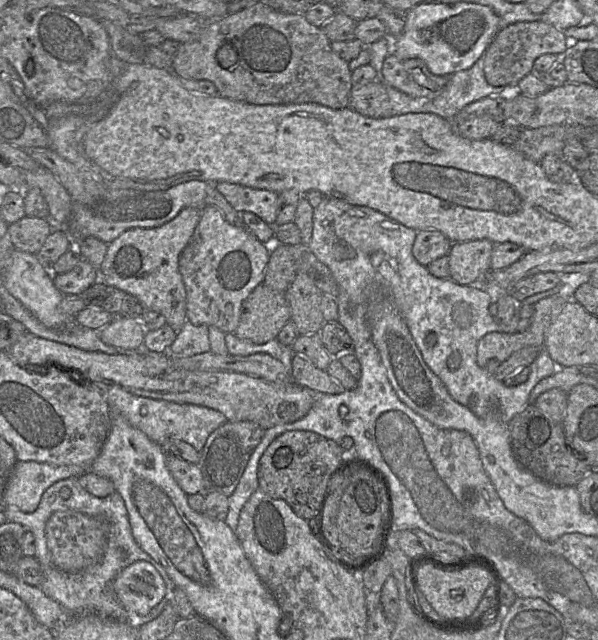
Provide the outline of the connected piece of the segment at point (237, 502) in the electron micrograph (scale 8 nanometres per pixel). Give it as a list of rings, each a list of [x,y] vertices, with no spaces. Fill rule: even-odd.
[[[289,424],[279,425],[274,429],[271,427],[265,431],[264,436],[248,461],[240,482],[238,483],[233,494],[229,497],[229,509],[225,523],[235,534],[238,526],[240,512],[243,506],[251,497],[251,495],[259,488],[258,468],[260,458],[269,444],[276,437],[286,431],[292,431],[292,428],[289,426]]]

